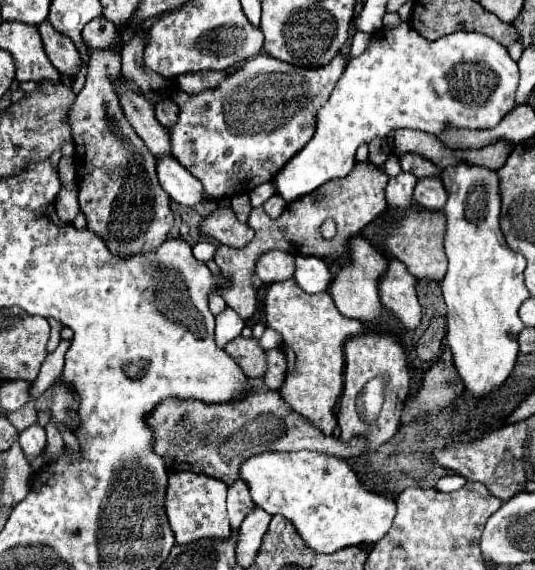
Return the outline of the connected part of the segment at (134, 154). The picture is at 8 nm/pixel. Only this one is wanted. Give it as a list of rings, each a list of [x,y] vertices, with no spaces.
[[[118,50],[90,52],[86,84],[76,96],[68,120],[72,124],[72,136],[74,136],[74,164],[78,166],[76,174],[80,190],[80,210],[86,216],[86,230],[100,236],[114,256],[130,258],[138,252],[158,250],[174,224],[174,216],[170,210],[170,196],[162,190],[156,176],[156,158],[124,118],[112,78],[120,78],[120,52]]]

